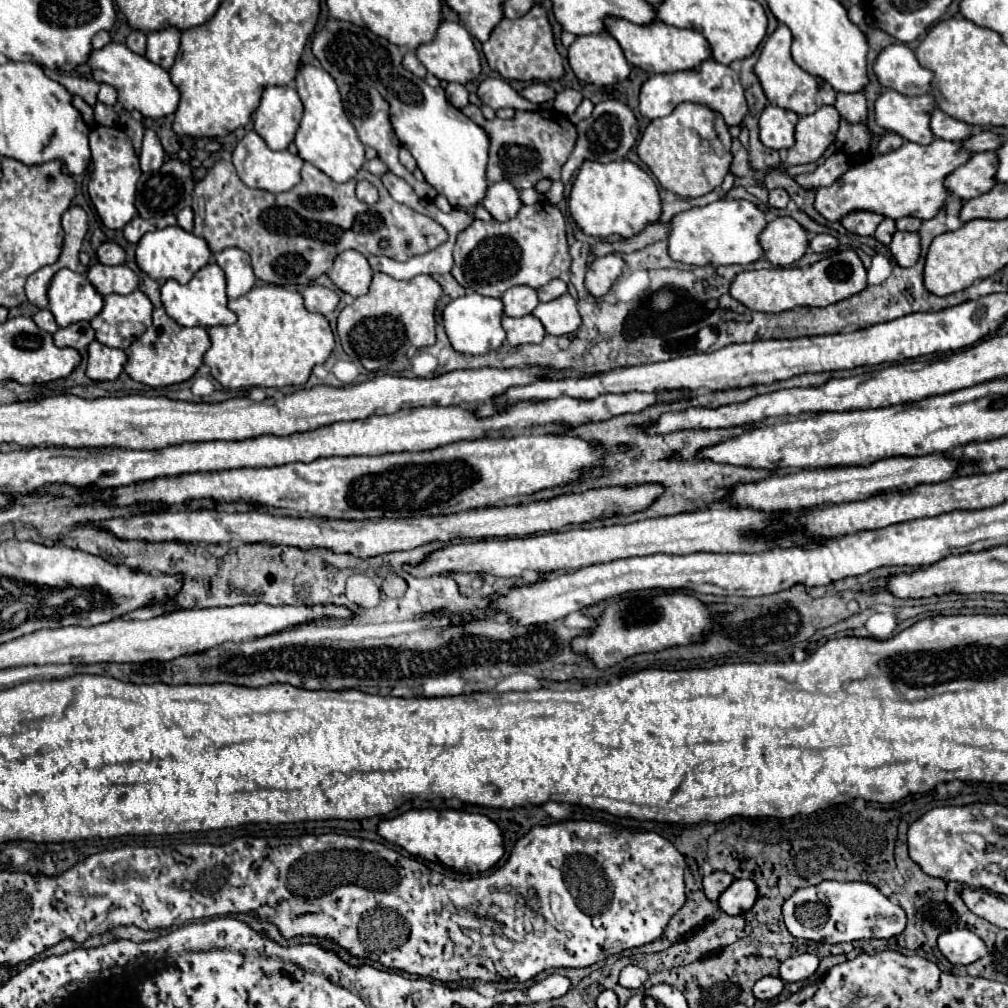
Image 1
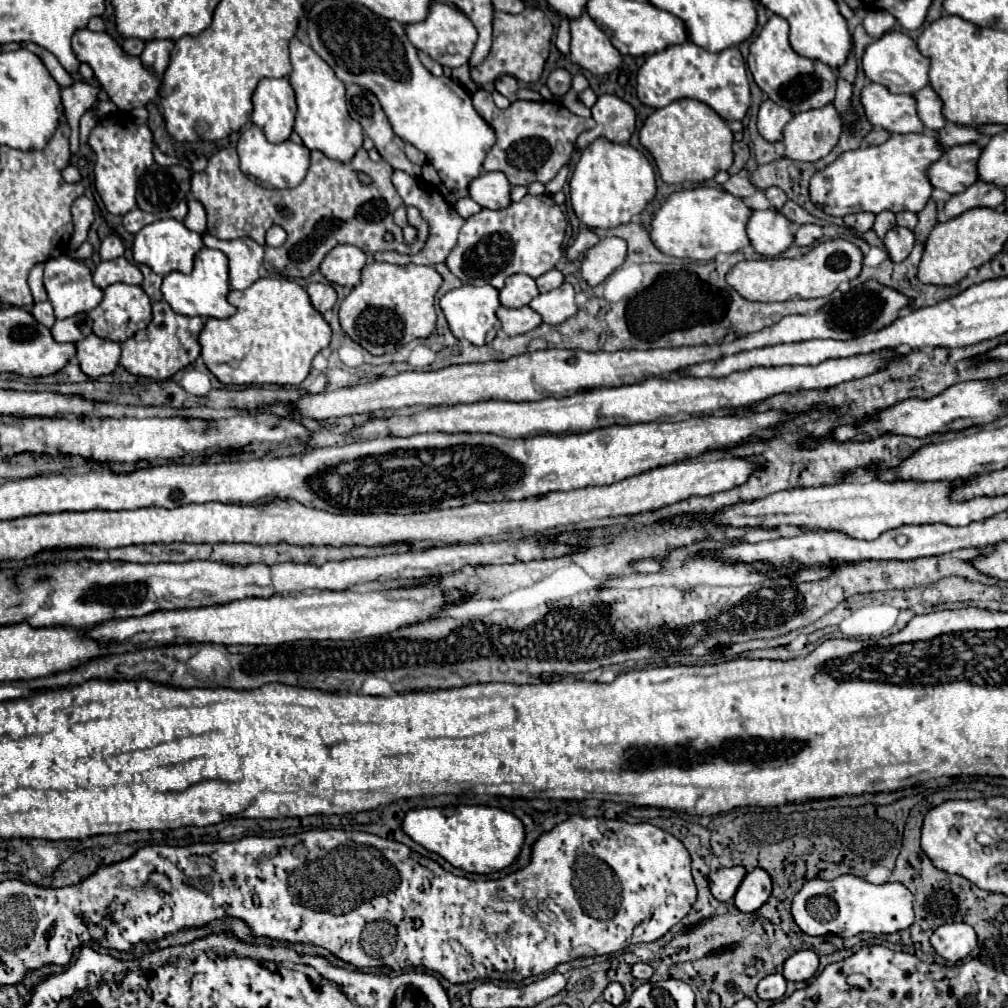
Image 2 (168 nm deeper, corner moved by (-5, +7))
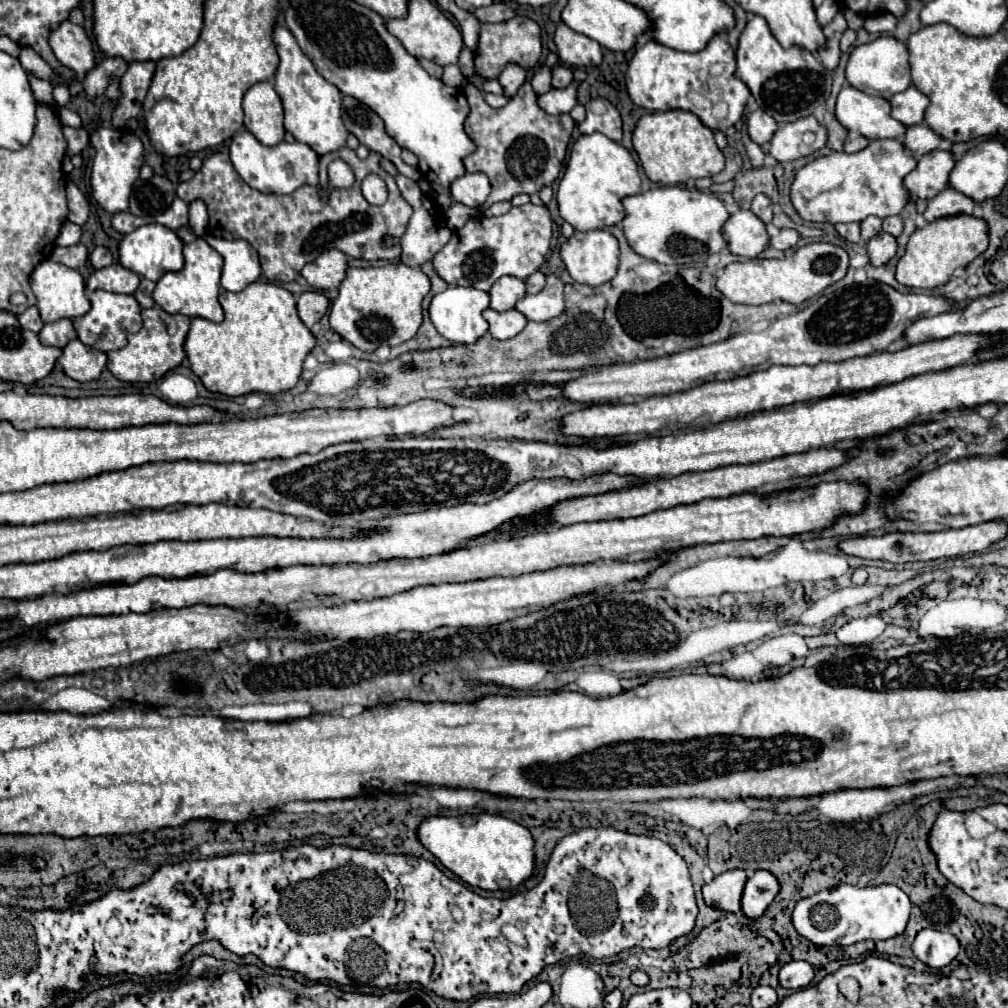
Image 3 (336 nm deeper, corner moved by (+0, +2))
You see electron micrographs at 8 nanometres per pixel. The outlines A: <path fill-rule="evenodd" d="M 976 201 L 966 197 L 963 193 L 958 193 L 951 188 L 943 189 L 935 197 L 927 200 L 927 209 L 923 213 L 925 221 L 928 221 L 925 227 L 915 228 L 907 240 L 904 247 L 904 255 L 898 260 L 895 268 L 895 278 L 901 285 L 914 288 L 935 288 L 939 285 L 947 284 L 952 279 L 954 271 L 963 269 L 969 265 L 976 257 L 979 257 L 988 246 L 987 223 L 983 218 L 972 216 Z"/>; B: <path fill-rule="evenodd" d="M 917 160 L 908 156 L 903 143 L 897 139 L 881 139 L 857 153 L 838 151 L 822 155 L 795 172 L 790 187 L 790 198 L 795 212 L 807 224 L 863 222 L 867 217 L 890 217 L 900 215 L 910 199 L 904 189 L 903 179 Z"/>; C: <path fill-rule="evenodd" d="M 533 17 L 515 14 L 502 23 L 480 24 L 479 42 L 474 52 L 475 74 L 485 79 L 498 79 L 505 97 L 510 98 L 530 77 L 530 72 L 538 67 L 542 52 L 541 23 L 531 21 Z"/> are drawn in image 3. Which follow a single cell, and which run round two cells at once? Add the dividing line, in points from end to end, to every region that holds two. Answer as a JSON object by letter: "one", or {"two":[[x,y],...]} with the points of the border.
{"A":{"two":[[971,215],[958,213],[942,216],[928,222]]},"B":"one","C":{"two":[[530,71],[520,64],[509,62],[498,74],[498,78]]}}

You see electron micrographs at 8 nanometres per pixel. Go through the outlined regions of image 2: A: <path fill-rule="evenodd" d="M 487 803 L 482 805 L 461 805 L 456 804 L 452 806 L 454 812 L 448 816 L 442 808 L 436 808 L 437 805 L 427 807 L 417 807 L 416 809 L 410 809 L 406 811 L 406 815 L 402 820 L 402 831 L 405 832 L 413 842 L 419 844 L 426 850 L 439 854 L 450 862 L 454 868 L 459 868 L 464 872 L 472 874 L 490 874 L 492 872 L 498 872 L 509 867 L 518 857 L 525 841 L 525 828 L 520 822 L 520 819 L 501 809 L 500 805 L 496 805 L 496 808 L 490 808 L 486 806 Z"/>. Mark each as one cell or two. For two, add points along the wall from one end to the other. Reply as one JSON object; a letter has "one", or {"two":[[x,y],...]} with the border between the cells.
{"A":"one"}

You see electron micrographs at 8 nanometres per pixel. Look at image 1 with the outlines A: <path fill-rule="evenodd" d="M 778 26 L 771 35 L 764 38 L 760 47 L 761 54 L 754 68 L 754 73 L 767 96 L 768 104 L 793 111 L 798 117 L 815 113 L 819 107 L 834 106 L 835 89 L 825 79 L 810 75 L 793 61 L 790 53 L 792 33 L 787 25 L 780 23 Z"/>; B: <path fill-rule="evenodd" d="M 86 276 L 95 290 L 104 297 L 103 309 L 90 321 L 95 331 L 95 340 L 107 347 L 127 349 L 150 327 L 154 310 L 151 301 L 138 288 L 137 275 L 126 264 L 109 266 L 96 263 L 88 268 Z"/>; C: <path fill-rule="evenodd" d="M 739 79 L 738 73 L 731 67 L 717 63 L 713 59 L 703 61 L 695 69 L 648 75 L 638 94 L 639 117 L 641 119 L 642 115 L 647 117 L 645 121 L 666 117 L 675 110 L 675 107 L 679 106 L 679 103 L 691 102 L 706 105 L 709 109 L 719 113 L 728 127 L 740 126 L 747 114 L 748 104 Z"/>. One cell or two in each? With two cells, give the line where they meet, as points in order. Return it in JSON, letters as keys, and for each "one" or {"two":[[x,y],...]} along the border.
{"A":"one","B":{"two":[[138,288],[126,294],[110,292],[104,297]]},"C":"one"}

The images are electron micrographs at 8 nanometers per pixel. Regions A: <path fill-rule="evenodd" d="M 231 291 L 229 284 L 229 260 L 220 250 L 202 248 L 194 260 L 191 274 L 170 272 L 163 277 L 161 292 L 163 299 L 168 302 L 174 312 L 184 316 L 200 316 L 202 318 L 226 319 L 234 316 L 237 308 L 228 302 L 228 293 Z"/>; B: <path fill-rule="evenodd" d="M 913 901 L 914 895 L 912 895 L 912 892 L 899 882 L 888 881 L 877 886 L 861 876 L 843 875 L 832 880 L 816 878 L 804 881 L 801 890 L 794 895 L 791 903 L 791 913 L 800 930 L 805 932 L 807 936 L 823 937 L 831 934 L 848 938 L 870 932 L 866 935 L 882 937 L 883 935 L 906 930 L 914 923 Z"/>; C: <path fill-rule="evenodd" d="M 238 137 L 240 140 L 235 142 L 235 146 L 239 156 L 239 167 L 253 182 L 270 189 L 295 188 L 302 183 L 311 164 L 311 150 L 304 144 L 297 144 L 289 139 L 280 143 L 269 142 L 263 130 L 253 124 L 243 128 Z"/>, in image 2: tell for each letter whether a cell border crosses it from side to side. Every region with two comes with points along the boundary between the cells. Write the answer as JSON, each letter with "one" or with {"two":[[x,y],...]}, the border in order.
{"A":"one","B":"one","C":"one"}

